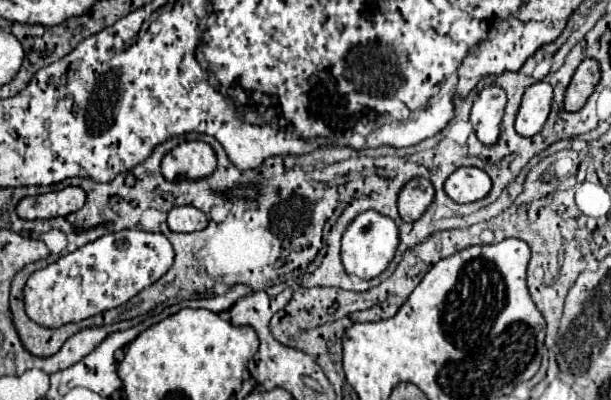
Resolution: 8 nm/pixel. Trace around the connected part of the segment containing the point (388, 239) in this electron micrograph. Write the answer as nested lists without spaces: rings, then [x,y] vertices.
[[[364,211],[348,225],[342,237],[344,269],[360,279],[374,279],[390,265],[398,243],[400,243],[400,231],[398,231],[398,225],[390,217],[380,215],[376,211]]]

